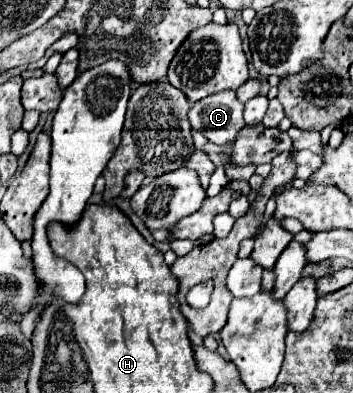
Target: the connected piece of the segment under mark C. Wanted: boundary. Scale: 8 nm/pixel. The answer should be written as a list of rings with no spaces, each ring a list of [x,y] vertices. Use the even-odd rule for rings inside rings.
[[[214,92],[206,100],[198,100],[190,108],[192,130],[204,134],[214,144],[230,144],[244,128],[244,104],[238,100],[236,92]]]

